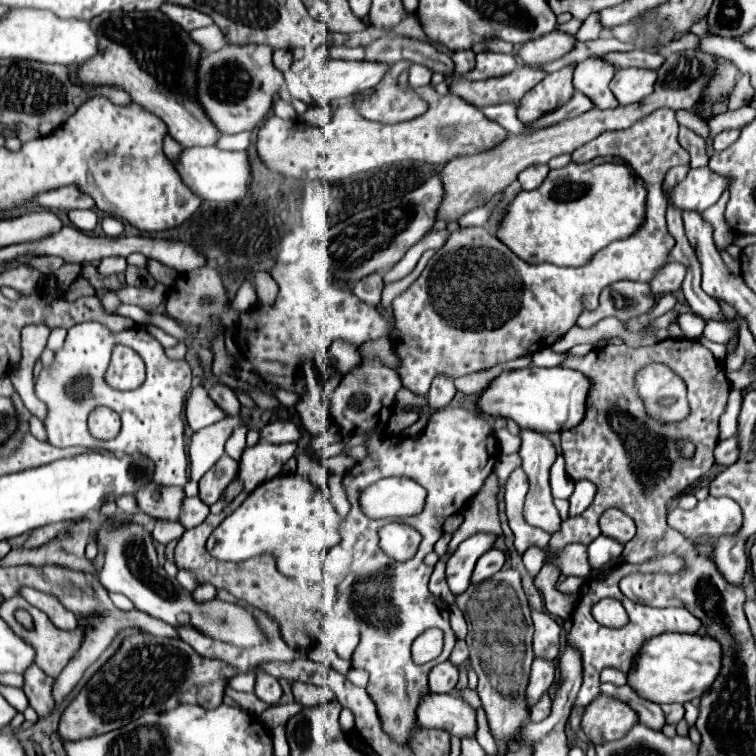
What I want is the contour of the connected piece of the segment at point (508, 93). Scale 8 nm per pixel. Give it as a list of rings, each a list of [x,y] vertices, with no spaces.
[[[517,66],[511,74],[489,78],[485,82],[471,82],[471,80],[457,80],[451,86],[451,92],[467,100],[477,108],[485,108],[491,104],[515,102],[523,98],[525,92],[535,88],[545,78],[545,72],[529,66]]]

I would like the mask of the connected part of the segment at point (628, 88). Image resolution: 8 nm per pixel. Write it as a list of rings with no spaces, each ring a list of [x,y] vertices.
[[[621,68],[615,72],[611,90],[619,100],[619,104],[629,106],[651,96],[655,90],[655,82],[657,82],[657,72],[653,70]]]

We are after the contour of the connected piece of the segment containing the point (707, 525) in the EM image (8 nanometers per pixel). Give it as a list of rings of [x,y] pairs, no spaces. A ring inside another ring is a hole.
[[[709,496],[707,500],[699,502],[693,510],[681,510],[675,508],[667,514],[667,524],[671,528],[675,528],[677,532],[681,532],[697,550],[697,554],[705,556],[705,558],[713,558],[713,544],[711,540],[721,538],[721,536],[737,536],[741,526],[743,526],[743,512],[741,506],[737,506],[731,498],[713,498]]]

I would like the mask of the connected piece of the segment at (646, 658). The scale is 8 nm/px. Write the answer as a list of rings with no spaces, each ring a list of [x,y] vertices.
[[[667,632],[645,642],[645,648],[641,648],[641,656],[637,656],[637,664],[633,664],[633,672],[629,672],[627,676],[627,684],[651,702],[685,704],[703,696],[717,680],[721,670],[721,654],[721,644],[707,634],[701,636]]]

